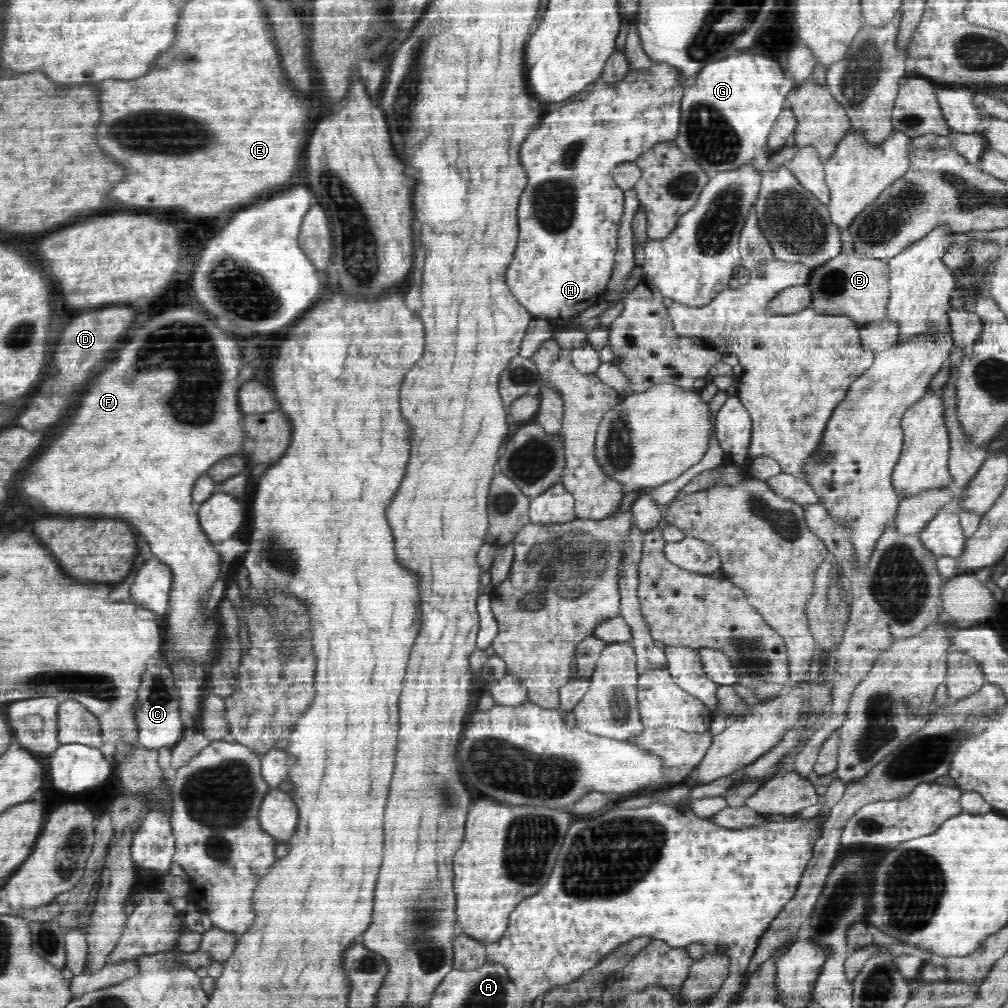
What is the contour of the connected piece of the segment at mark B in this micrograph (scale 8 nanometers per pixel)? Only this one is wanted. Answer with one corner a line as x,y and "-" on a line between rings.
840,253
836,258
811,269
809,289
812,293
810,308
820,313
846,314
860,324
885,318
890,296
889,263
887,260

